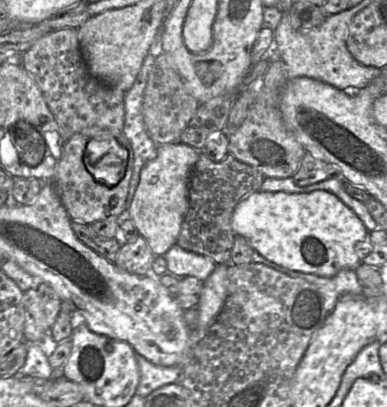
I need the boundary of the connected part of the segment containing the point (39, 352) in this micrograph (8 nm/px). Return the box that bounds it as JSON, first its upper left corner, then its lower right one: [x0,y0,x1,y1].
[16,334,57,379]

